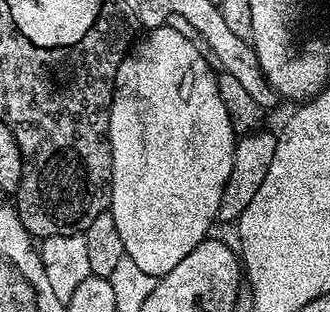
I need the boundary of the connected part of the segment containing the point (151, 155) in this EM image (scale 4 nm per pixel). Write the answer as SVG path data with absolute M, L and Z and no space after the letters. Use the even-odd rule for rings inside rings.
M173 25L155 26L149 31L147 38L139 37L137 41L131 45L126 51L126 55L120 60L120 68L116 68L116 76L114 77L114 94L110 97L110 123L108 124L108 132L110 133L110 151L112 152L112 184L110 185L110 209L109 214L116 220L116 229L120 232L120 240L124 240L124 252L126 257L130 258L141 268L142 271L148 272L156 280L161 278L163 274L172 272L172 268L176 268L176 264L180 264L180 260L184 260L184 256L188 256L188 252L192 252L192 248L199 246L202 241L211 233L210 225L215 225L218 217L218 209L220 208L220 200L224 196L224 184L228 184L228 172L232 172L234 167L234 144L236 135L232 124L228 120L228 108L224 108L224 100L220 100L220 92L218 91L218 80L215 71L210 71L211 63L208 61L207 55L200 49L199 43L193 37L185 38L178 30L173 30Z

